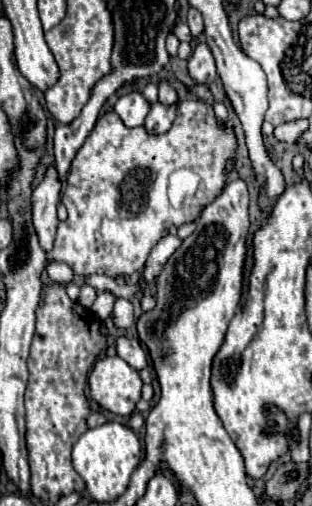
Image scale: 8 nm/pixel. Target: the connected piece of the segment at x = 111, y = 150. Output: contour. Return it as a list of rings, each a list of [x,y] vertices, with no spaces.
[[[185,99],[177,105],[177,117],[173,127],[163,135],[147,135],[145,127],[123,127],[115,111],[99,117],[95,129],[77,151],[69,177],[61,191],[69,217],[57,229],[55,247],[47,253],[49,261],[67,263],[75,275],[131,275],[145,267],[151,249],[161,237],[169,233],[169,227],[195,221],[199,211],[211,203],[225,187],[227,173],[225,161],[235,155],[237,143],[231,127],[221,127],[213,115],[213,107],[197,99]]]

